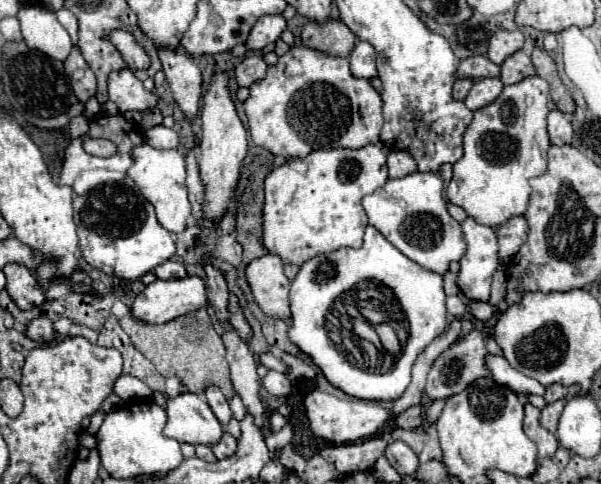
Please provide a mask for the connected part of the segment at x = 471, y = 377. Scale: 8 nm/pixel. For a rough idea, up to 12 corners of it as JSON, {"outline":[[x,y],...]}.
{"outline":[[481,329],[443,351],[425,393],[447,399],[487,377]]}

